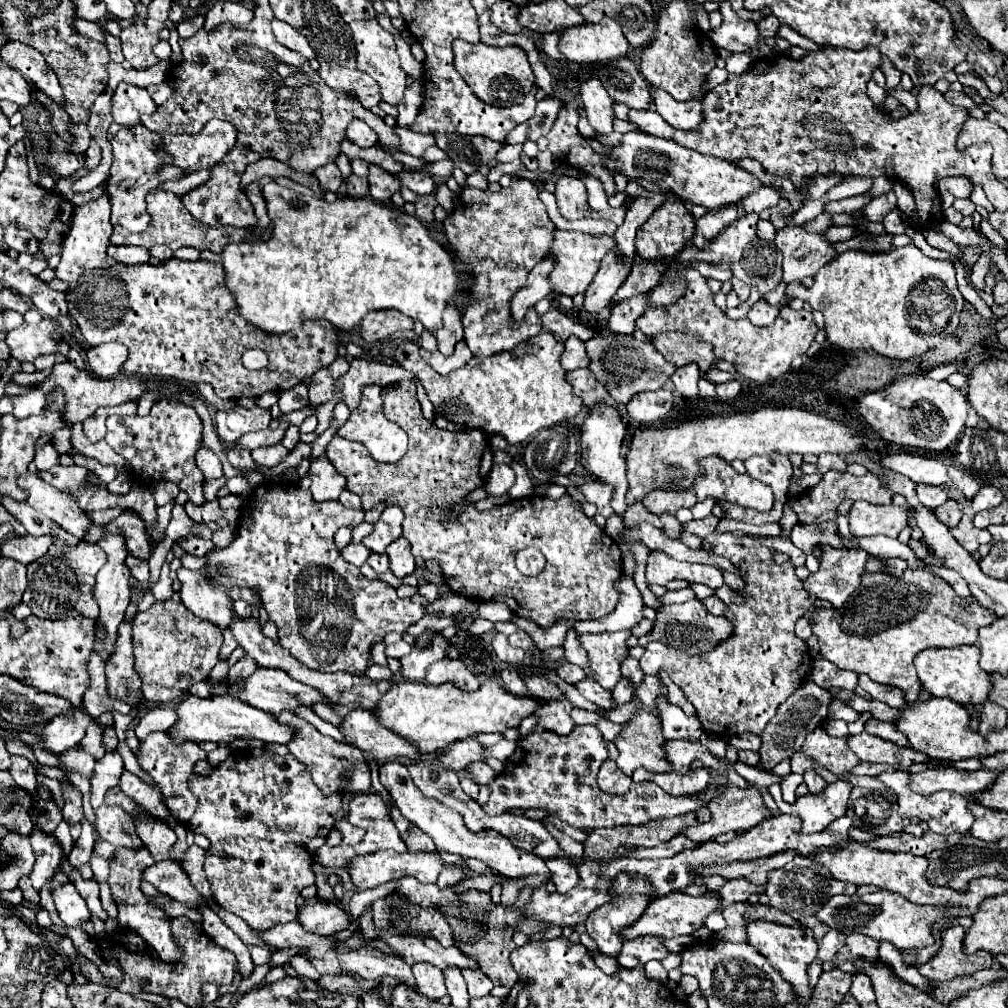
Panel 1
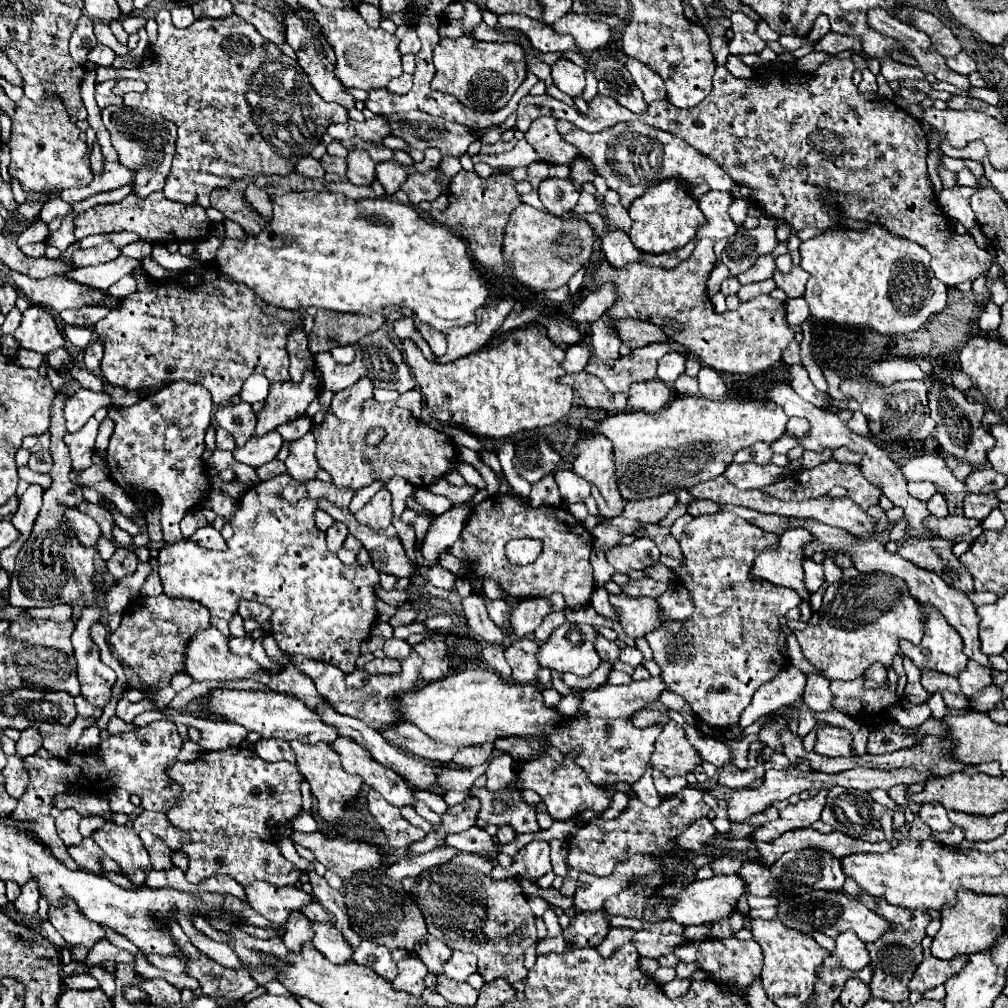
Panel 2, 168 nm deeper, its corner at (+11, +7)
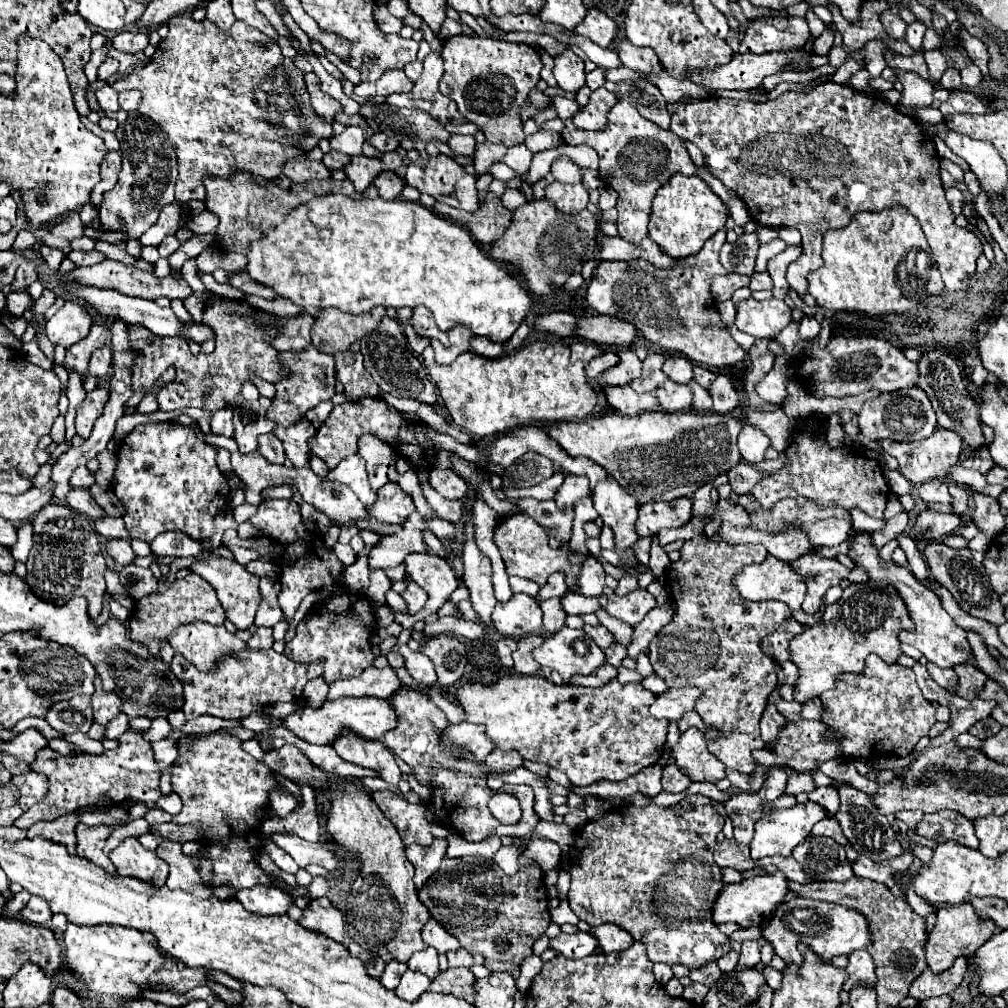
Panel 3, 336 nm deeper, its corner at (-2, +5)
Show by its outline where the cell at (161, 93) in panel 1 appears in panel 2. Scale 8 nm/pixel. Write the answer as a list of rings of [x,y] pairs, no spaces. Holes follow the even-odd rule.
[[[120,80],[114,86],[116,96],[124,96],[128,92],[144,92],[144,90],[146,90],[146,84],[142,84],[140,80]]]

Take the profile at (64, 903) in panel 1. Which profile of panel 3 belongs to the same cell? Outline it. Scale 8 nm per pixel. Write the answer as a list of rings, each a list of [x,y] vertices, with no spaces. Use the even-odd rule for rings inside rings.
[[[71,926],[63,934],[65,944],[65,966],[87,982],[89,990],[97,994],[117,994],[117,996],[139,996],[141,988],[151,988],[155,984],[165,984],[173,992],[187,992],[207,980],[205,968],[189,968],[183,962],[163,954],[153,938],[153,934],[141,934],[139,930],[123,926]]]

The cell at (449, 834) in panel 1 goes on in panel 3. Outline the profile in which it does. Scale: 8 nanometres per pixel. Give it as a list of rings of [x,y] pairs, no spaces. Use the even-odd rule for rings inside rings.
[[[343,730],[343,736],[333,742],[333,748],[343,760],[363,768],[371,768],[385,782],[399,786],[401,770],[395,762],[395,756],[391,754],[391,750],[387,750],[381,740],[365,740],[351,730]]]

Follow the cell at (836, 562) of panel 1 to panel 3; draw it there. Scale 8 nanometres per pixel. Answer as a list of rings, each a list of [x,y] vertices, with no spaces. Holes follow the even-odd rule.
[[[771,554],[761,564],[745,566],[735,578],[739,594],[747,600],[781,600],[791,610],[801,610],[807,584],[791,570],[789,562],[783,562]]]

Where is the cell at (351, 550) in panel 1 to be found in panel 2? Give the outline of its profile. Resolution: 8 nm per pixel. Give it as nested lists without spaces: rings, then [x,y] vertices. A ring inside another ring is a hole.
[[[334,522],[334,524],[326,530],[328,548],[330,548],[332,552],[340,550],[340,548],[342,548],[342,542],[344,542],[344,538],[346,538],[346,534],[348,534],[348,528],[346,528],[344,524],[340,524],[340,522]]]

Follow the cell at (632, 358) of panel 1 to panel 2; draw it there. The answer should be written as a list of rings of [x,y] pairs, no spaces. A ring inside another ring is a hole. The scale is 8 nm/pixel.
[[[660,342],[654,346],[644,346],[640,350],[634,350],[630,356],[622,356],[612,368],[606,368],[606,364],[598,364],[598,360],[594,360],[592,356],[586,372],[598,376],[612,392],[628,392],[630,384],[656,378],[656,364],[666,352],[682,354],[682,348],[678,348],[678,344]]]

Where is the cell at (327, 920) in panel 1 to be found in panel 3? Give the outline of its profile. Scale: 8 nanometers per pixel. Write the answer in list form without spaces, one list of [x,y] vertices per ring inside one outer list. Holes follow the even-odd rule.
[[[253,886],[239,890],[235,898],[253,914],[285,914],[291,906],[295,906],[295,898],[291,892],[269,886]]]

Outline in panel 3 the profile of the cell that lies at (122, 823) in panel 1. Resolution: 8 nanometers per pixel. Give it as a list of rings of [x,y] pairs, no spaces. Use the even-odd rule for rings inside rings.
[[[125,838],[111,854],[111,862],[119,876],[133,876],[155,884],[157,888],[167,880],[167,862],[163,862],[155,852],[145,850],[137,838]]]

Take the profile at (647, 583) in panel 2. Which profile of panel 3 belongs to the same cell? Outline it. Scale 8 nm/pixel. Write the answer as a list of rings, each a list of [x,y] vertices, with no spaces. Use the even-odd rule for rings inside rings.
[[[625,574],[625,576],[619,580],[619,586],[617,586],[615,594],[619,594],[619,596],[625,596],[625,594],[629,594],[629,592],[637,590],[637,588],[639,588],[639,584],[637,584],[637,578],[635,578],[635,576],[629,576],[629,574]]]

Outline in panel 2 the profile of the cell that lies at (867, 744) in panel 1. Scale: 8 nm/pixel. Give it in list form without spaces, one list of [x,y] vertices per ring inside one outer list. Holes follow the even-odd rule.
[[[824,726],[816,732],[816,744],[814,744],[814,752],[820,756],[852,756],[852,734],[844,728],[836,728],[836,726]]]

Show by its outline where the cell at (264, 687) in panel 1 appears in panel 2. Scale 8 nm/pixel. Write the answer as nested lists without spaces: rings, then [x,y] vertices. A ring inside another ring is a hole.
[[[214,626],[194,632],[194,636],[186,644],[186,672],[198,682],[202,682],[202,680],[242,680],[248,674],[264,672],[250,656],[232,654],[228,648],[228,640],[230,638],[224,636]]]

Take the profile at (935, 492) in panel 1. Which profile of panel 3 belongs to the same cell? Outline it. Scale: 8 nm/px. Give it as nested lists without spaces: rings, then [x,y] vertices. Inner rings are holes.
[[[931,480],[919,486],[919,496],[923,502],[943,502],[951,504],[951,494],[947,490],[947,484],[941,480]]]

